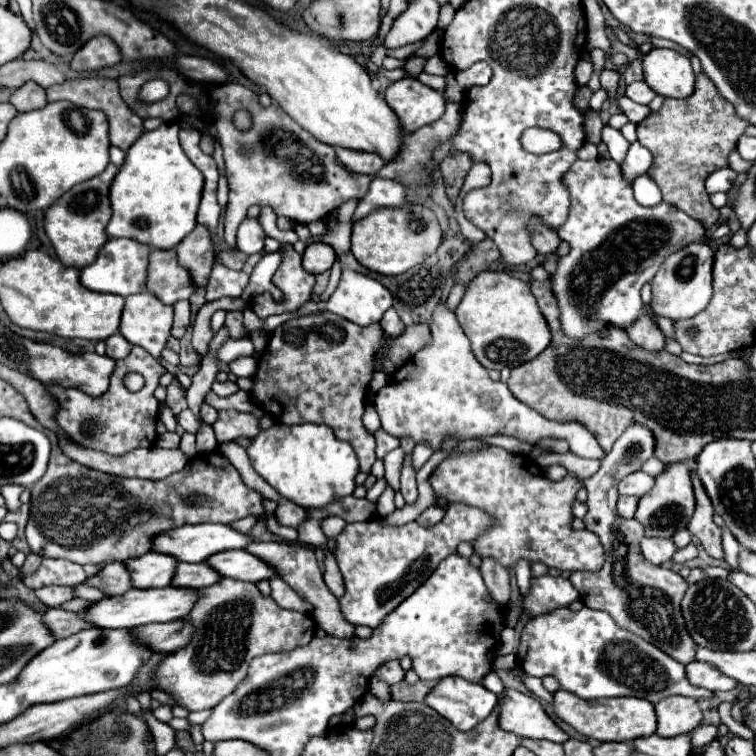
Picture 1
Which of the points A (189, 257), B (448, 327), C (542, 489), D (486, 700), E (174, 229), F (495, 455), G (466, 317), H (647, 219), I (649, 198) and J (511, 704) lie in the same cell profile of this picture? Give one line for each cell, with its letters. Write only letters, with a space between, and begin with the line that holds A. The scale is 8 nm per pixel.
A
B
C F
D
E
G
H
I
J

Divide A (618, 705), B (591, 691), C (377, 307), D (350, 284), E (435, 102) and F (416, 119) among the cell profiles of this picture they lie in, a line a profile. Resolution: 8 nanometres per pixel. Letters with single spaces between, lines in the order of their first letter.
A
B
C D
E F

